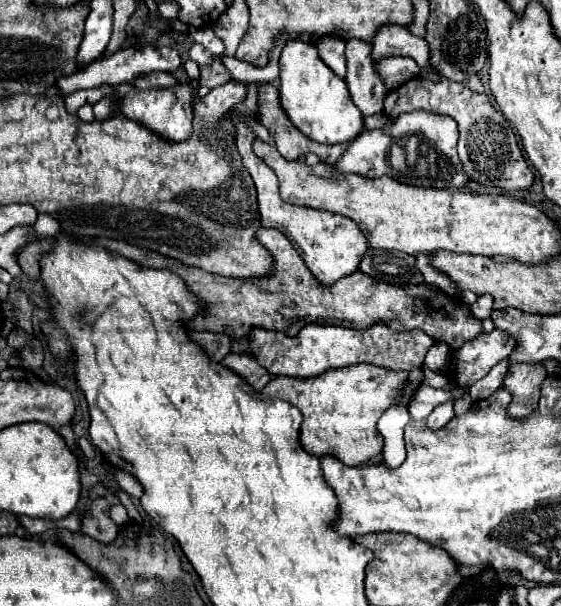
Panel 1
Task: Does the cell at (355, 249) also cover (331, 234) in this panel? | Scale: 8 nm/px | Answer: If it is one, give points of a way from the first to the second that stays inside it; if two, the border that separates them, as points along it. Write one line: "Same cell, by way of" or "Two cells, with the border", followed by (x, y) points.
Same cell, by way of (340, 247)

